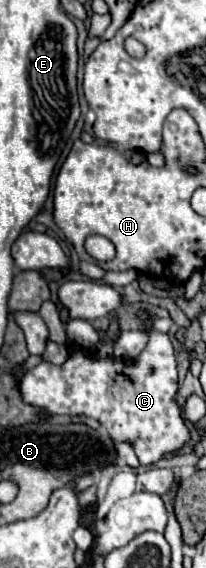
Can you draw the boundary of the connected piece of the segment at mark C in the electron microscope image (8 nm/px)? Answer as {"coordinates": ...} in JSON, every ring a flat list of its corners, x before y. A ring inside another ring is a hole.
{"coordinates":[[150,332,148,346,136,358,134,368,124,360,98,360,84,350,78,350,64,362,64,366,54,366,42,360,28,370,20,382,20,392,26,404,46,408,50,414,96,418,110,432,112,440,128,440,134,444,140,464,154,464,164,454,180,450,190,436,180,406,174,400,178,390,176,380,178,370,170,336]]}

